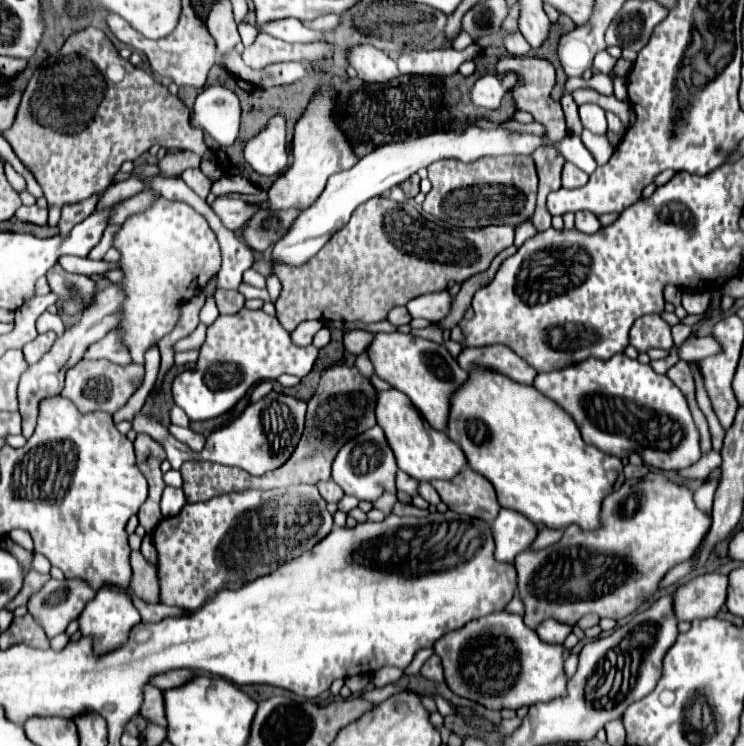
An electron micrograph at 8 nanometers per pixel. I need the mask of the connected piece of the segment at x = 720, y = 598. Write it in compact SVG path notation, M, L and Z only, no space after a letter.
M706 573L680 585L676 591L678 621L694 621L716 617L726 605L728 577L720 573Z

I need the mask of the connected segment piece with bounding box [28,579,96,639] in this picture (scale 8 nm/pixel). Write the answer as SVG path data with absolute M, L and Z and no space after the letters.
M50 579L30 597L28 613L52 639L58 633L64 633L70 621L80 617L82 609L94 595L96 593L88 589L88 585L80 585L80 581Z

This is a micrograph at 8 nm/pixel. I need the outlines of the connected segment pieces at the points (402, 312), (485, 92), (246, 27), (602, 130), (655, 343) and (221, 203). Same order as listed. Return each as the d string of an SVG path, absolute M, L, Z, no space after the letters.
M396 307L396 309L392 309L392 311L388 313L386 319L388 319L392 325L396 325L396 327L400 327L400 325L408 325L408 323L410 323L408 311L406 311L404 307Z
M484 75L480 77L474 87L470 89L470 101L476 107L484 107L484 109L498 109L502 105L506 89L502 87L502 83L498 81L498 77L494 75Z
M240 23L238 25L238 31L240 31L240 37L242 37L242 43L248 47L248 45L252 45L254 41L256 41L256 37L258 37L258 29L254 27L254 25L250 25L250 23Z
M580 105L582 127L594 135L606 135L606 117L604 109L598 105Z
M644 315L630 329L630 345L634 345L638 351L646 351L650 347L670 351L674 347L670 325L660 319L660 315Z
M218 197L214 201L212 209L216 211L216 215L222 219L222 223L230 231L242 229L246 225L246 221L250 221L252 215L256 213L256 205L248 205L246 201L232 199L232 197Z

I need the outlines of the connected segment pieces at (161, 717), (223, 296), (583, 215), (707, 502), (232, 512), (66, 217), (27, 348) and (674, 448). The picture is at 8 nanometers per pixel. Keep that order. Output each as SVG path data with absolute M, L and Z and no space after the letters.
M148 685L148 689L144 689L144 705L142 705L140 715L148 717L160 727L168 727L166 711L164 711L164 693L158 687Z
M218 291L214 299L222 315L232 315L238 311L238 291Z
M578 211L576 213L576 229L586 233L586 235L594 235L602 229L598 217L594 213L588 213L588 211Z
M710 479L710 481L706 481L706 483L694 493L694 501L696 501L696 505L698 505L700 509L710 511L710 507L712 507L712 497L714 497L716 487L718 487L718 479Z
M292 485L270 491L240 491L214 497L204 503L188 503L174 517L166 517L154 529L154 547L158 551L158 583L160 603L174 605L186 611L198 609L204 597L228 585L244 585L256 577L276 571L282 563L310 551L332 529L332 515L316 485Z
M82 201L80 205L66 205L66 207L62 209L62 217L60 217L60 223L58 223L60 233L62 233L62 235L68 233L76 223L80 223L80 221L84 221L88 215L92 215L94 207L96 207L96 201Z
M50 331L50 333L44 333L44 335L38 335L34 341L30 341L28 345L24 345L24 359L28 361L28 365L34 365L54 343L56 339L56 333Z
M624 353L608 361L588 357L564 369L540 373L534 387L570 413L582 439L604 453L616 457L638 453L648 465L664 471L686 469L702 457L700 433L682 391L666 375Z

